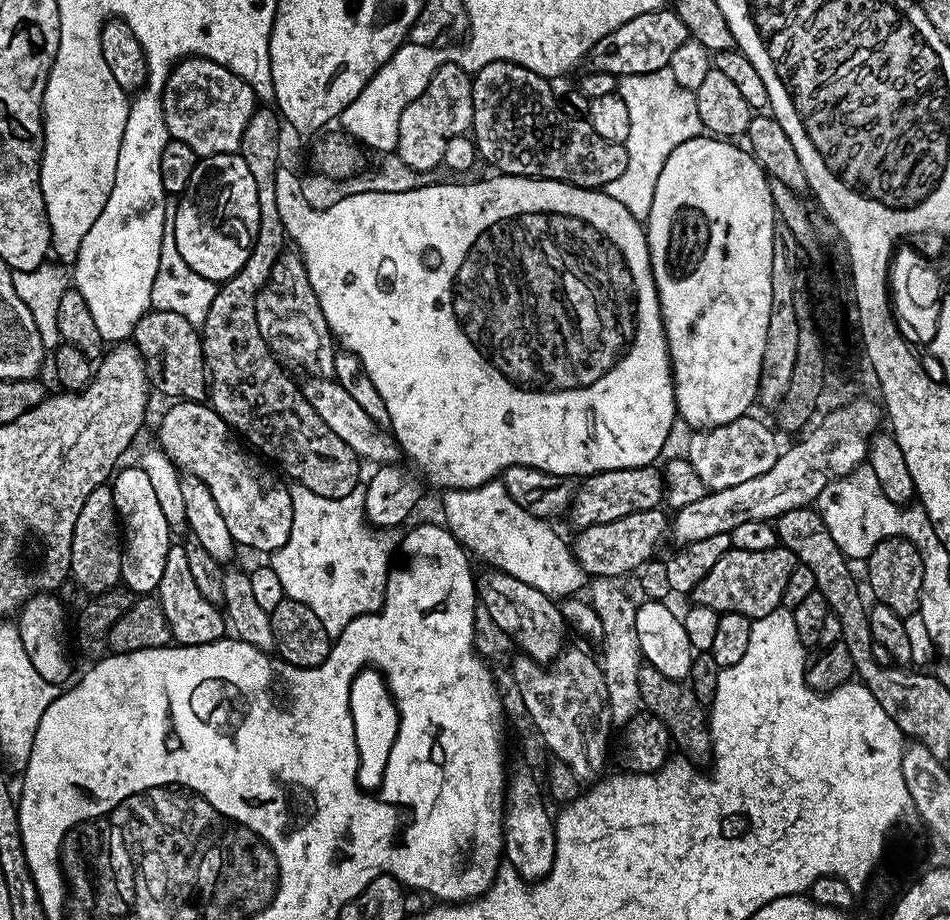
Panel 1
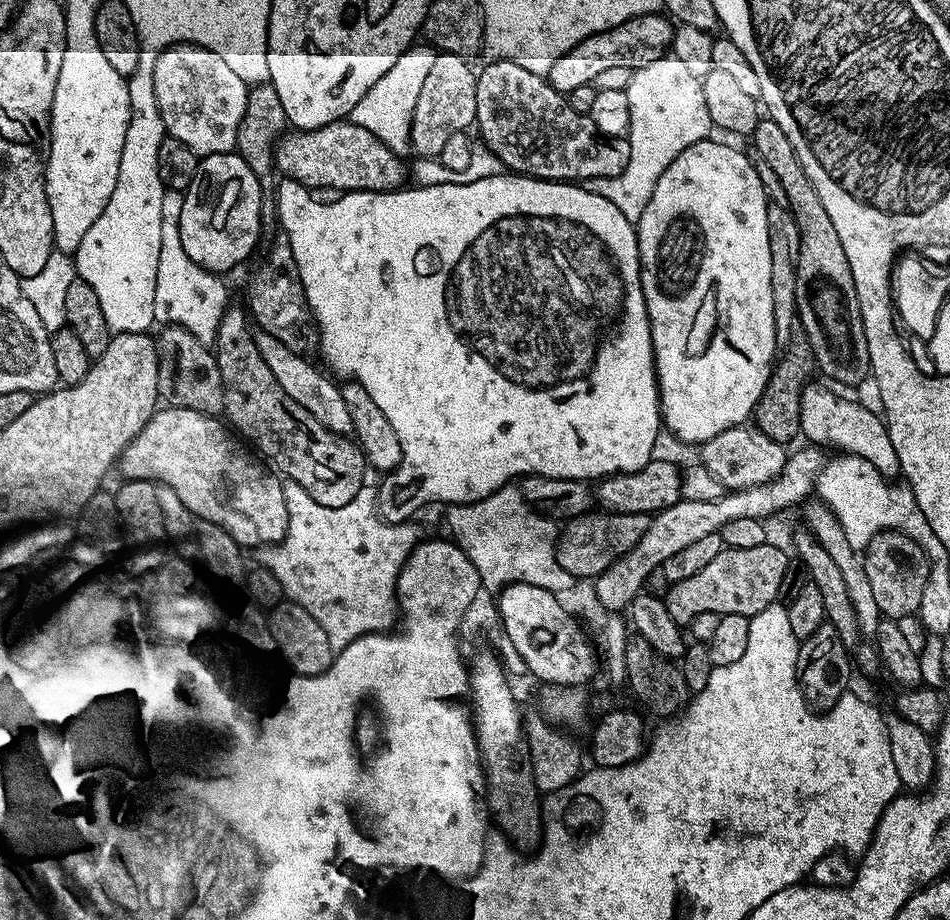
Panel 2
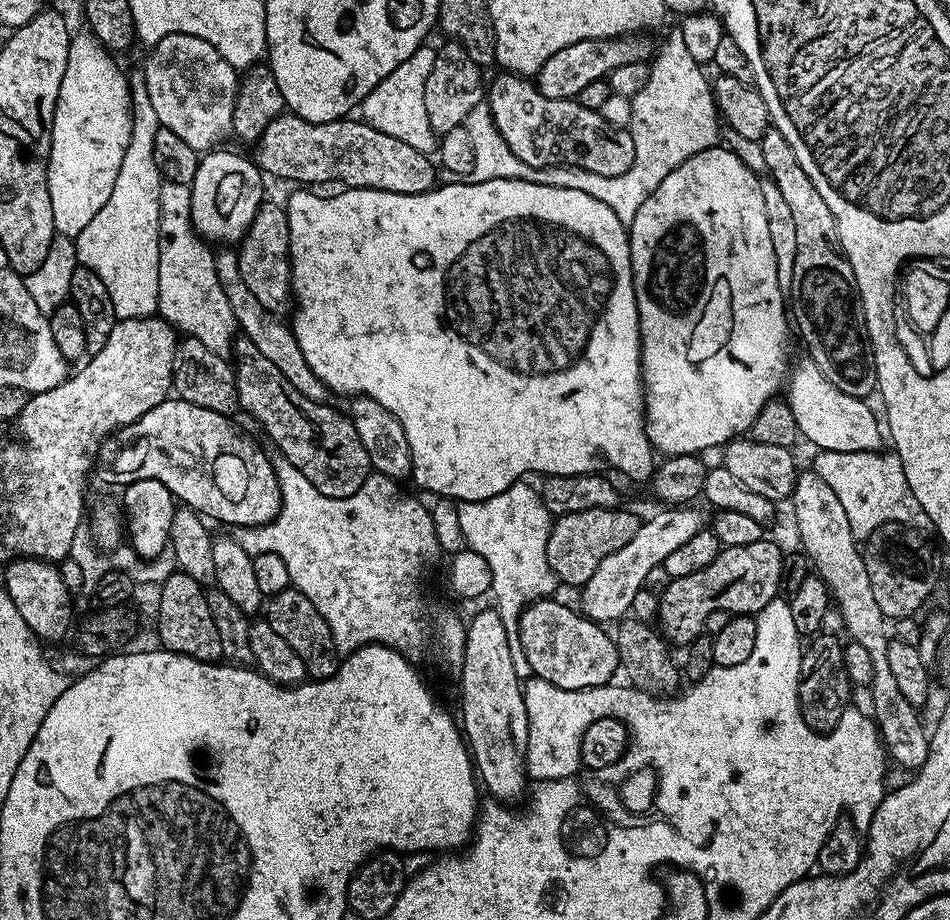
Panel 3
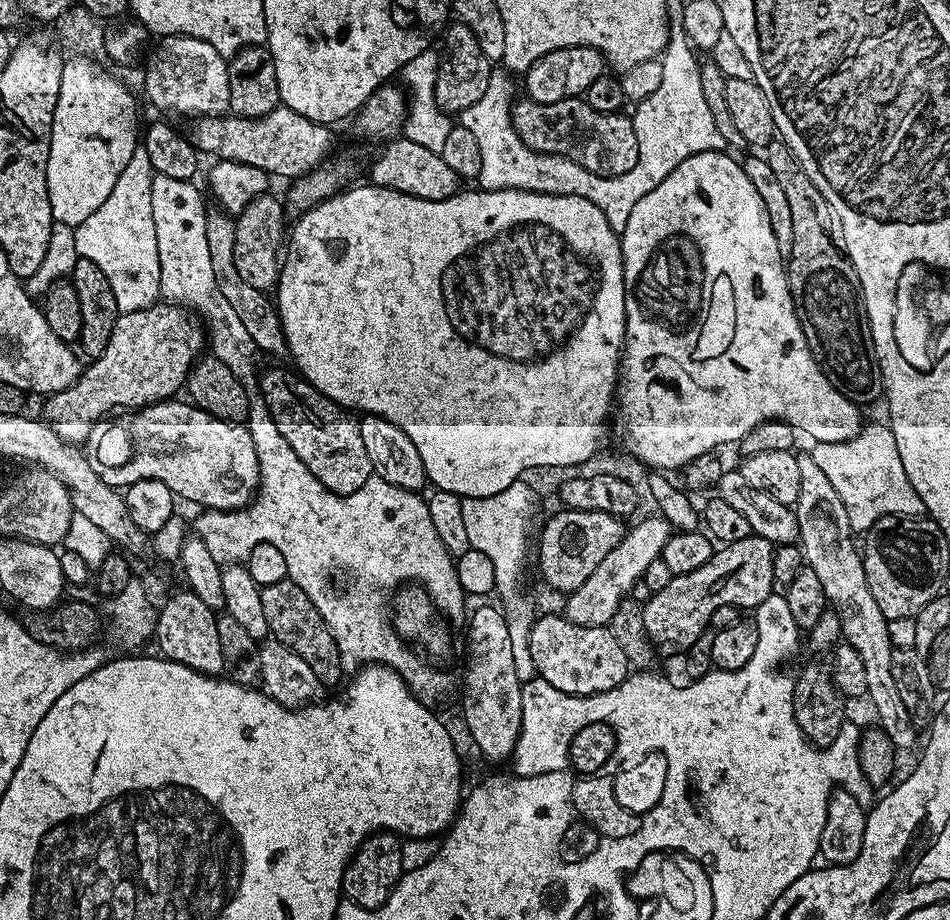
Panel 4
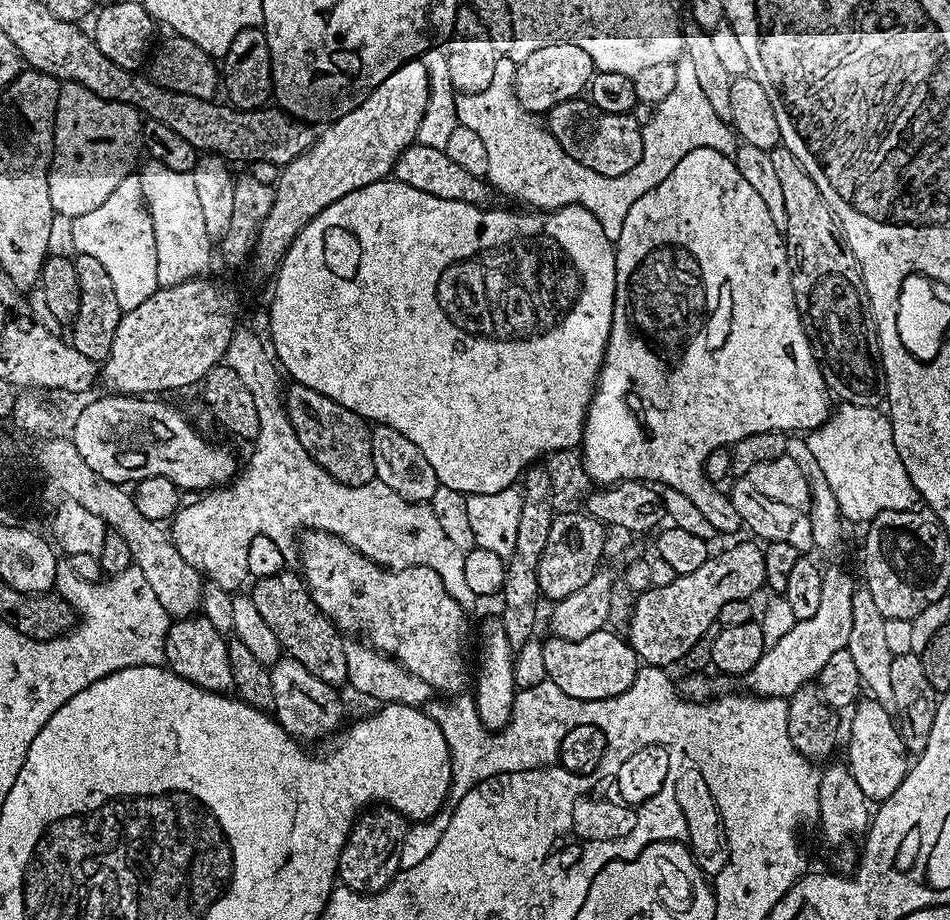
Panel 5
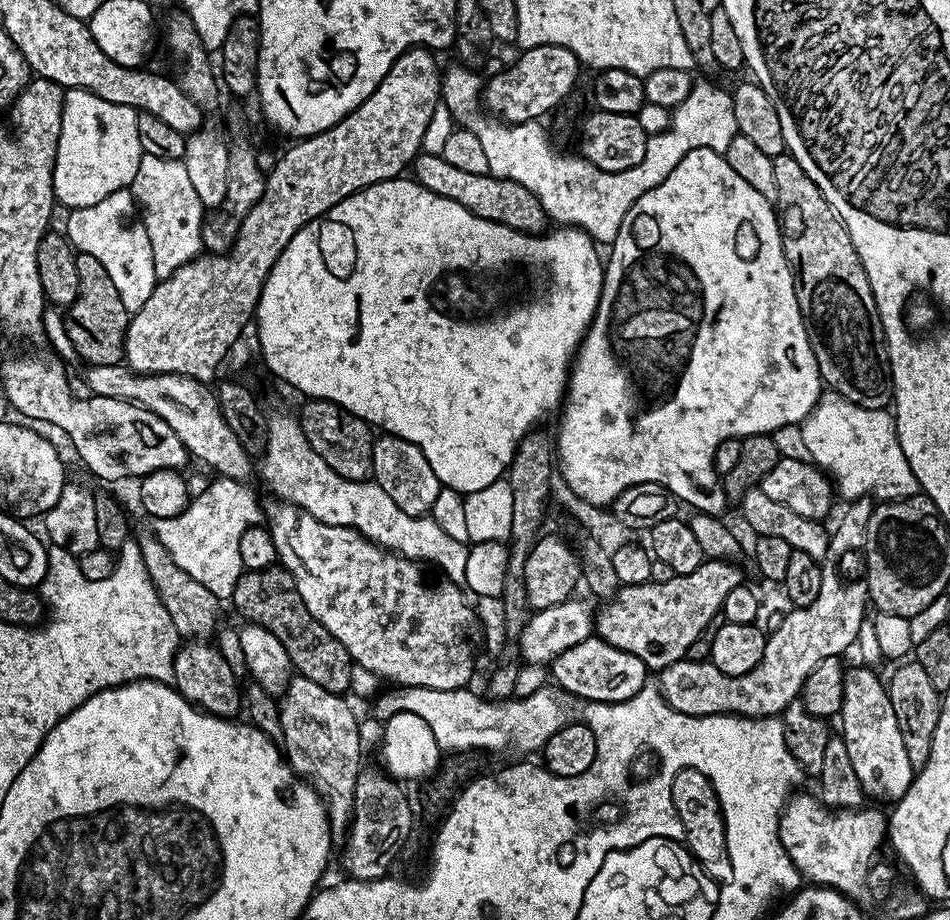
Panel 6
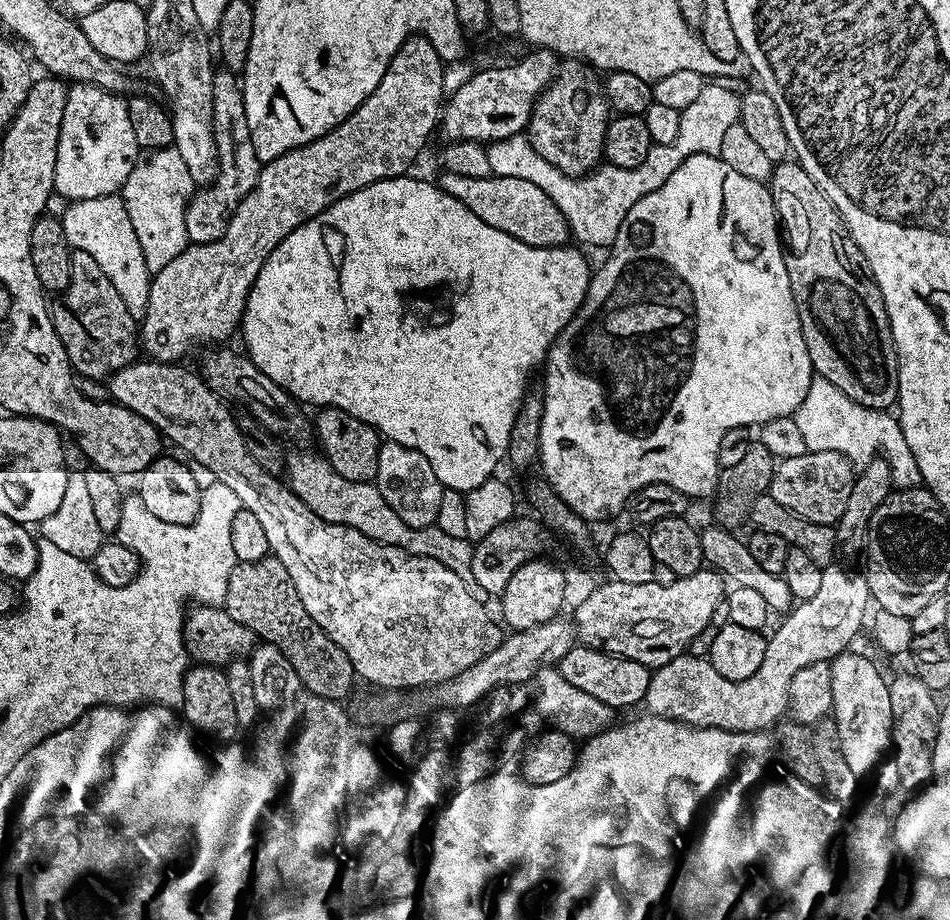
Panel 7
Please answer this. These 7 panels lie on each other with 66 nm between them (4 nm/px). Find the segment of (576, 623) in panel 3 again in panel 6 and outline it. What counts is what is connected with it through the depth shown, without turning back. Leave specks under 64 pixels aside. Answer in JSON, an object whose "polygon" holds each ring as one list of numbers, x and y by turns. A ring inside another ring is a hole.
{"polygon":[[593,634,588,639,578,642,578,646,570,646,562,654,558,654,550,664,550,676,557,689,563,690,571,697,594,703,618,703,624,699,634,698,649,683,650,669,642,662,642,658,634,658,626,650,618,650,618,646,610,646,610,642,601,640]]}

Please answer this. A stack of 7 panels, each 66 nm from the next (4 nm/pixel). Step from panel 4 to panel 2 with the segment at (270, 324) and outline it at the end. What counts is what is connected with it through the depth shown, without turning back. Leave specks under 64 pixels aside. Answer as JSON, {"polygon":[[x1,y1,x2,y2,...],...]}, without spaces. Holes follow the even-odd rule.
{"polygon":[[257,331,255,338,258,354,266,358,266,366,270,366,274,378,278,378,278,384,286,390,286,394,290,394,290,398,306,406,306,410,310,410,310,414,314,414,314,418,318,418,318,422,322,422,332,432,343,435,353,431,354,422,349,406,340,393,341,385,327,371,319,372,306,357,299,356,301,353,297,349,292,348,289,344,284,344,269,332]]}

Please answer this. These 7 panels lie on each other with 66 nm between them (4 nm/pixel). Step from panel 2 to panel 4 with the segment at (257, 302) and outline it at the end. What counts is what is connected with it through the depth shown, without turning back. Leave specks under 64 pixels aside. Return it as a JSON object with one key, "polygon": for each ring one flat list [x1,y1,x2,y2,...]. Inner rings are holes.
{"polygon":[[263,194,254,197,235,217,234,266,238,266,238,274,242,278,242,282,246,282,246,286,254,286,254,290,263,292,275,289,276,282,280,279,282,245,286,240,285,205,282,203,281,197,279,200,278,197,270,195]]}

